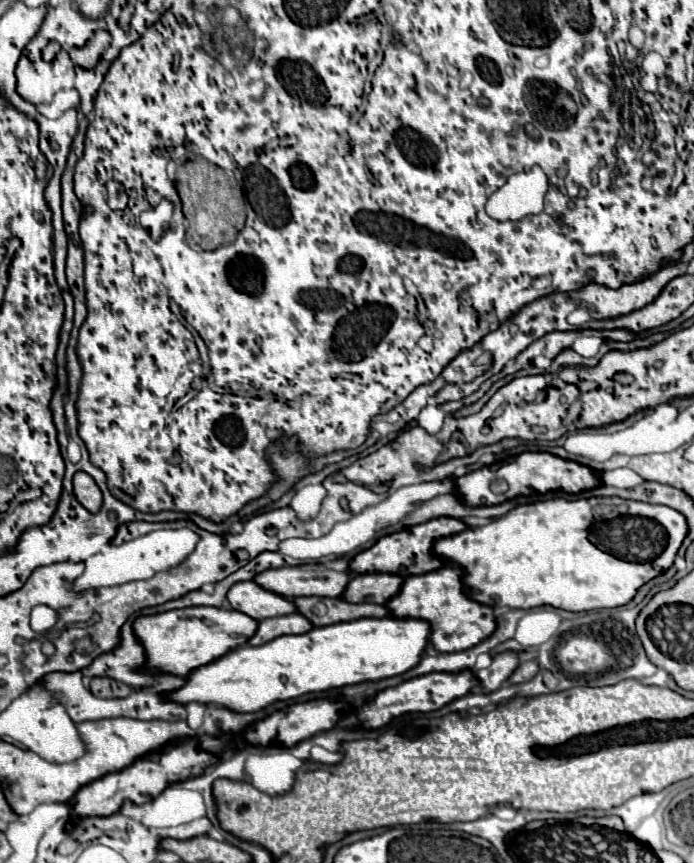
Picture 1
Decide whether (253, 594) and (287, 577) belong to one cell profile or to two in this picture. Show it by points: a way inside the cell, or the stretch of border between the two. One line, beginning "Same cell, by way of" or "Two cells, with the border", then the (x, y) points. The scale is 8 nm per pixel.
Two cells, with the border (254, 581), (260, 586), (266, 587), (266, 590), (271, 590), (276, 592), (276, 594), (293, 599)

